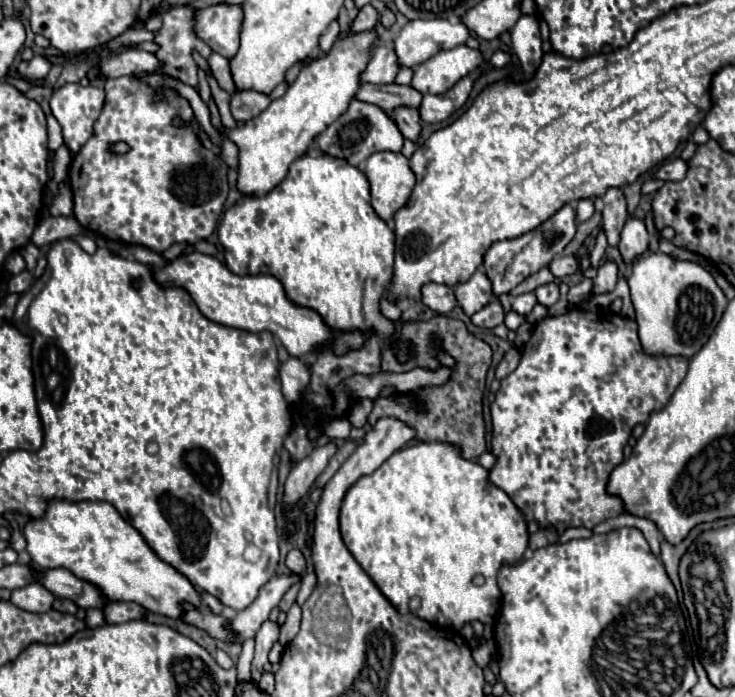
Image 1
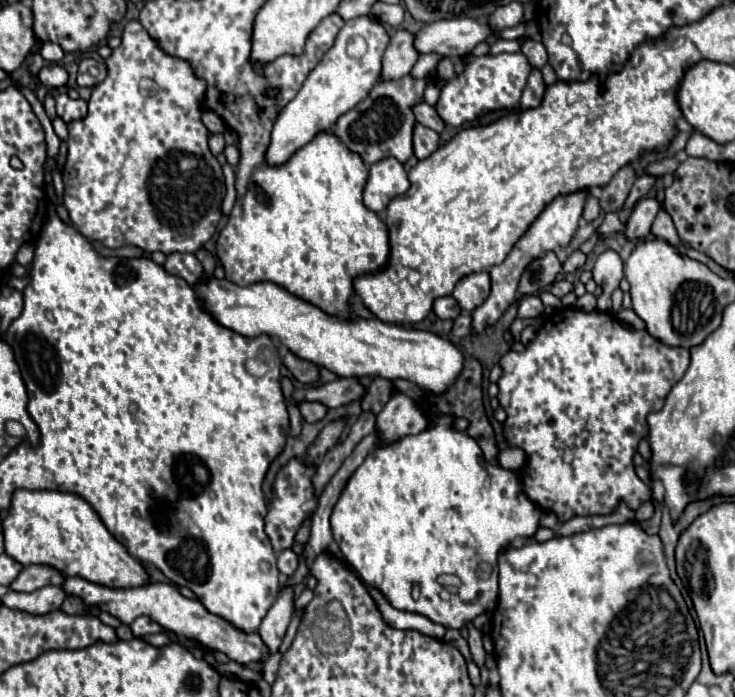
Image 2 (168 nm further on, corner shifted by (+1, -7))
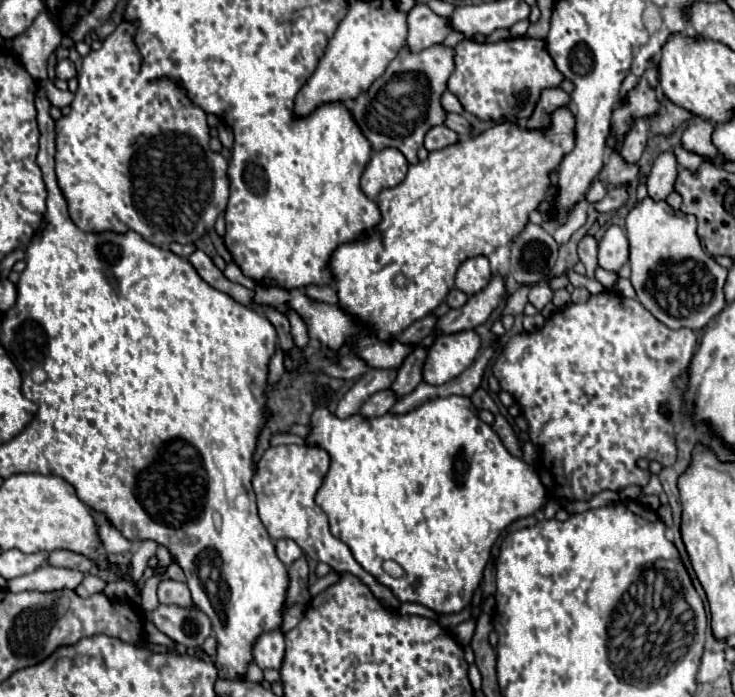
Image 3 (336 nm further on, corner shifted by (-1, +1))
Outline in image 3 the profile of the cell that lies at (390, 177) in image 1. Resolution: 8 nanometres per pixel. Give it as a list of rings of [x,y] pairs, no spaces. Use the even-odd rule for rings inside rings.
[[[383,149],[375,153],[361,175],[361,187],[365,195],[369,199],[377,199],[381,189],[399,185],[405,179],[407,167],[409,163],[399,149]]]

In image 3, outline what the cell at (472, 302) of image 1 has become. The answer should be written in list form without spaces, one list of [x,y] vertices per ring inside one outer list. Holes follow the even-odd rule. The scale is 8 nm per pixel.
[[[479,255],[473,259],[467,259],[459,269],[455,277],[455,287],[461,289],[465,295],[479,293],[487,283],[491,281],[491,267],[487,257]]]

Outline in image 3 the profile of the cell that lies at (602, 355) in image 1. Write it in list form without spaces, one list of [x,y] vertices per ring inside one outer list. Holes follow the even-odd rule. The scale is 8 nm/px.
[[[615,291],[611,293],[599,293],[599,295],[591,295],[589,301],[585,303],[567,303],[565,307],[561,307],[557,313],[553,313],[547,323],[533,331],[533,333],[525,333],[525,335],[513,335],[501,355],[497,357],[495,365],[493,365],[493,375],[497,377],[499,385],[503,391],[511,393],[513,399],[519,403],[521,407],[521,413],[523,417],[527,419],[527,425],[529,425],[529,439],[531,443],[537,447],[539,453],[539,475],[541,475],[541,481],[547,489],[551,491],[557,491],[557,493],[549,493],[551,497],[555,499],[569,499],[569,501],[589,501],[591,497],[595,497],[597,493],[609,489],[609,491],[621,491],[629,485],[641,485],[645,487],[649,483],[649,477],[651,473],[649,471],[643,471],[637,467],[637,459],[639,457],[645,457],[649,461],[659,461],[663,467],[669,467],[675,463],[675,457],[677,457],[677,449],[675,449],[675,417],[679,417],[681,413],[681,391],[683,391],[683,371],[687,369],[693,353],[695,353],[695,347],[697,347],[697,337],[691,329],[667,329],[663,323],[659,323],[637,299],[627,299]],[[667,403],[669,409],[673,411],[673,417],[663,417],[659,413],[659,407]]]

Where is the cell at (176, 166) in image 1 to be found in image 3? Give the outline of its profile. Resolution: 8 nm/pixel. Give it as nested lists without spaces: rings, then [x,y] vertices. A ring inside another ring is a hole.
[[[121,21],[115,31],[103,41],[103,47],[99,51],[91,51],[85,59],[83,59],[83,67],[81,73],[77,75],[79,79],[79,89],[75,93],[75,99],[71,103],[71,111],[69,115],[61,117],[55,123],[57,129],[57,181],[59,187],[67,199],[69,205],[69,215],[73,219],[73,223],[79,229],[85,231],[95,231],[95,233],[103,233],[103,231],[113,231],[113,233],[127,233],[127,231],[135,231],[139,233],[145,241],[153,243],[153,245],[167,245],[167,243],[195,243],[199,237],[203,237],[209,229],[213,229],[217,215],[221,213],[221,209],[227,205],[227,195],[229,195],[229,181],[227,181],[227,161],[219,155],[213,153],[209,147],[209,127],[207,127],[207,117],[203,109],[197,109],[197,105],[193,105],[189,101],[189,95],[185,93],[185,89],[181,89],[181,85],[177,85],[177,81],[169,81],[167,77],[163,77],[161,81],[149,81],[141,77],[141,53],[137,53],[137,43],[133,41],[133,25],[129,25],[129,21]]]

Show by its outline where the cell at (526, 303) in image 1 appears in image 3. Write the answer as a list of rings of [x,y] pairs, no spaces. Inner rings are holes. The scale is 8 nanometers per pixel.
[[[545,283],[533,285],[531,291],[529,291],[529,303],[531,303],[533,307],[537,307],[539,311],[551,301],[551,297],[553,297],[553,291],[551,291],[549,285],[545,285]]]

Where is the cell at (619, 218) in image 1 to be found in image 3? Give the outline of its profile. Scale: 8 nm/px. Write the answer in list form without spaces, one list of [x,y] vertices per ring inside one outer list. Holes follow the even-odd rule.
[[[637,119],[633,123],[631,131],[627,133],[625,143],[621,145],[621,157],[627,163],[637,163],[641,159],[643,149],[645,149],[647,137],[649,137],[649,131],[647,131],[647,125],[645,125],[645,119]]]

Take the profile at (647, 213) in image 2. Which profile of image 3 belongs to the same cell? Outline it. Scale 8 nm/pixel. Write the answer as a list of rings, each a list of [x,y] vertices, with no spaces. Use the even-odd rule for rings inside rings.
[[[663,153],[657,157],[649,177],[647,177],[647,193],[653,201],[663,201],[671,191],[677,177],[677,161],[673,153]]]

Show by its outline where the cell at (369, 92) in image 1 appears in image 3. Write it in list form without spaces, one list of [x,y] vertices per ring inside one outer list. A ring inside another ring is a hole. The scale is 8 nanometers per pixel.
[[[447,113],[447,117],[445,117],[445,127],[453,129],[455,133],[459,133],[459,135],[463,135],[463,137],[467,137],[467,135],[471,133],[469,121],[467,121],[463,115],[455,115],[455,113]]]

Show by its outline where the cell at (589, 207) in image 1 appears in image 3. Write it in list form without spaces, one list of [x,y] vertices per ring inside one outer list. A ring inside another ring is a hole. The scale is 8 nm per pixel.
[[[595,181],[591,185],[591,189],[587,191],[585,199],[587,199],[587,203],[597,203],[597,201],[601,201],[605,197],[605,193],[607,193],[607,187],[601,181]]]

